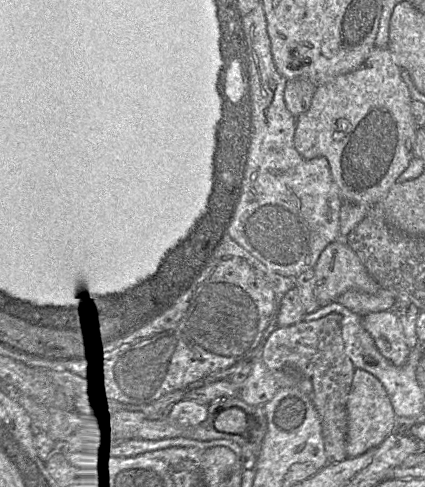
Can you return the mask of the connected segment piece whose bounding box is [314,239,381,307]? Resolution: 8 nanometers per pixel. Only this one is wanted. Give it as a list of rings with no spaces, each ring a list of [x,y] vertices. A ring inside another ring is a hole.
[[[343,239],[330,243],[321,253],[315,267],[314,293],[320,306],[336,300],[348,290],[359,290],[368,294],[375,294],[380,290],[380,285],[369,274],[357,254]]]

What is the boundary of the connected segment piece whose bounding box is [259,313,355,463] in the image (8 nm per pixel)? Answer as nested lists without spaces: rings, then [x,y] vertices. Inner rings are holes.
[[[330,313],[320,319],[278,326],[268,337],[259,355],[279,388],[298,388],[311,399],[321,418],[324,448],[329,463],[338,463],[347,457],[346,406],[355,370],[345,352],[341,319],[340,314]]]

